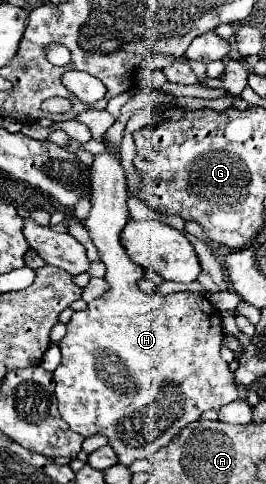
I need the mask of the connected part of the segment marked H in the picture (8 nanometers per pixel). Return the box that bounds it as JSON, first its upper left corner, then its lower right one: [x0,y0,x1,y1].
[53,139,239,467]

